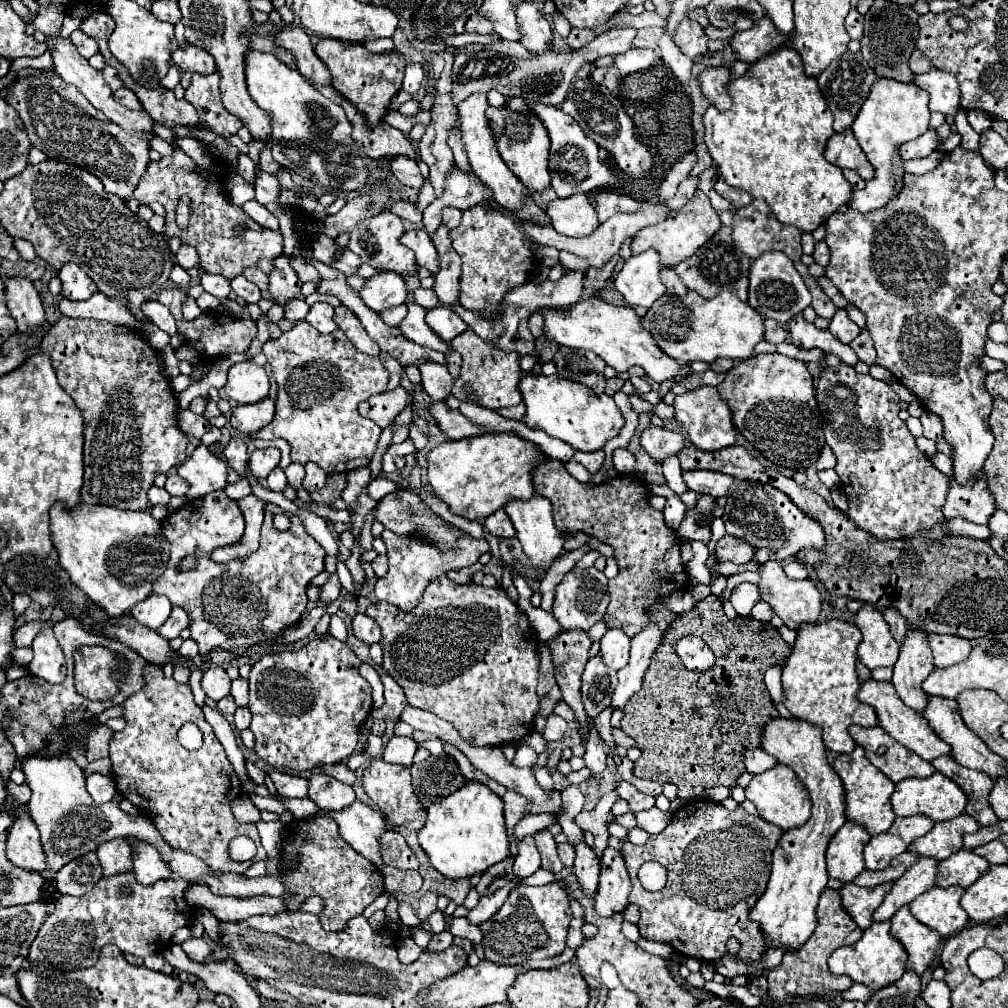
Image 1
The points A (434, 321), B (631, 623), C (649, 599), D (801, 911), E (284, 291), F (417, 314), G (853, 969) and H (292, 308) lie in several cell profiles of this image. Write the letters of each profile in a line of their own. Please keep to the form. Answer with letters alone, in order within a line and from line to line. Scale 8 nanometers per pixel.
A
B C
D
E
F
G
H

